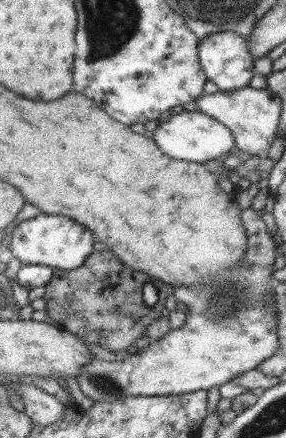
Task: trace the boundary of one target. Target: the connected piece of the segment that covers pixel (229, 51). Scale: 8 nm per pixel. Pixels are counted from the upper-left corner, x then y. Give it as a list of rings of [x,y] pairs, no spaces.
[[[223,31],[199,40],[202,69],[219,91],[248,87],[254,59],[245,37]]]

